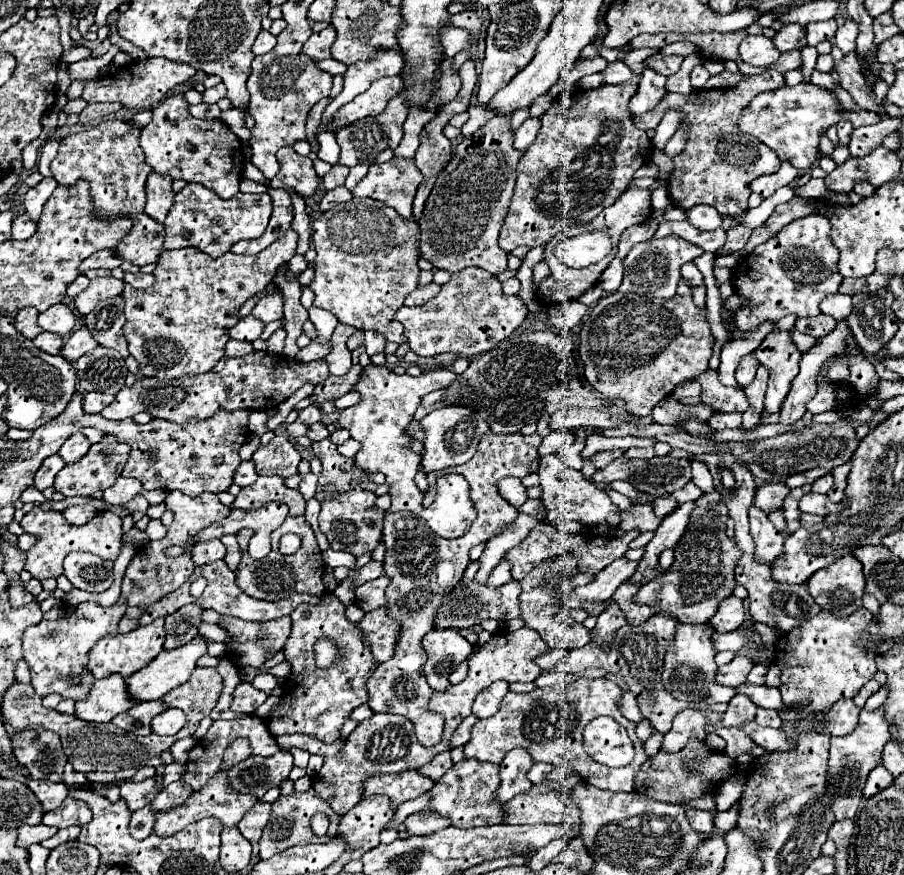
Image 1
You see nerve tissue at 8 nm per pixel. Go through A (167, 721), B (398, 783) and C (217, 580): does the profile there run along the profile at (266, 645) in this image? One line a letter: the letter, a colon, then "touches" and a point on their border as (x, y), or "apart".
A: apart
B: apart
C: touches (255, 621)

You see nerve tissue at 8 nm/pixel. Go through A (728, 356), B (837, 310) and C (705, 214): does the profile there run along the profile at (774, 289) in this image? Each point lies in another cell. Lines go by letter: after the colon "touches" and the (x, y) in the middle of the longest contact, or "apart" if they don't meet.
A: touches (756, 327)
B: touches (824, 299)
C: apart

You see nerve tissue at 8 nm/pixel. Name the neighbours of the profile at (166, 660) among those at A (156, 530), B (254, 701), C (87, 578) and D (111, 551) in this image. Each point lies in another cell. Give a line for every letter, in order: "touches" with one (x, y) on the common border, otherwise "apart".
A: apart
B: apart
C: apart
D: apart

